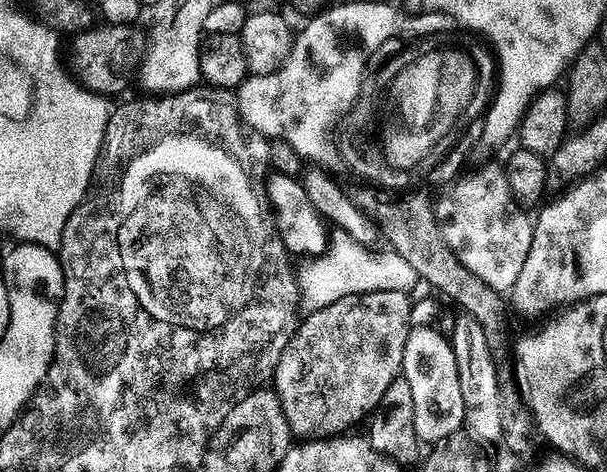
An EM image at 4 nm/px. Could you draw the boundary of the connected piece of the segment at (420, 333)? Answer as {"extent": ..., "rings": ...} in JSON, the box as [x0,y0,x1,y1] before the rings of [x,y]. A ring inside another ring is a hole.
{"extent":[401,324,466,445],"rings":[[[417,324],[406,329],[402,337],[403,368],[401,374],[413,393],[413,422],[415,435],[428,445],[460,431],[464,427],[466,414],[464,399],[461,398],[457,361],[451,341],[431,324]]]}

